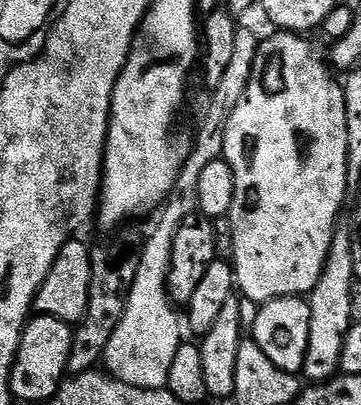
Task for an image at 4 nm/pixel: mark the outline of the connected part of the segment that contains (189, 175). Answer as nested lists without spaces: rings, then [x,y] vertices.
[[[240,27],[236,31],[236,47],[230,64],[224,71],[224,76],[220,78],[220,83],[216,83],[216,87],[209,94],[210,106],[202,117],[202,126],[194,137],[194,146],[189,146],[186,162],[182,164],[174,190],[161,206],[162,218],[155,223],[154,230],[151,231],[150,237],[148,233],[142,246],[140,267],[136,267],[136,283],[132,283],[132,291],[126,298],[124,319],[120,319],[120,327],[116,327],[116,335],[112,335],[104,358],[105,368],[110,376],[132,387],[166,388],[168,371],[172,371],[172,359],[176,359],[176,351],[179,345],[183,344],[180,313],[170,300],[170,290],[166,287],[172,263],[172,245],[176,239],[176,231],[180,231],[180,223],[184,223],[188,215],[198,212],[200,175],[207,169],[208,163],[223,160],[224,133],[228,127],[228,119],[232,111],[236,111],[236,103],[240,103],[240,99],[246,95],[252,63],[256,59],[259,44],[260,37],[252,30]]]

